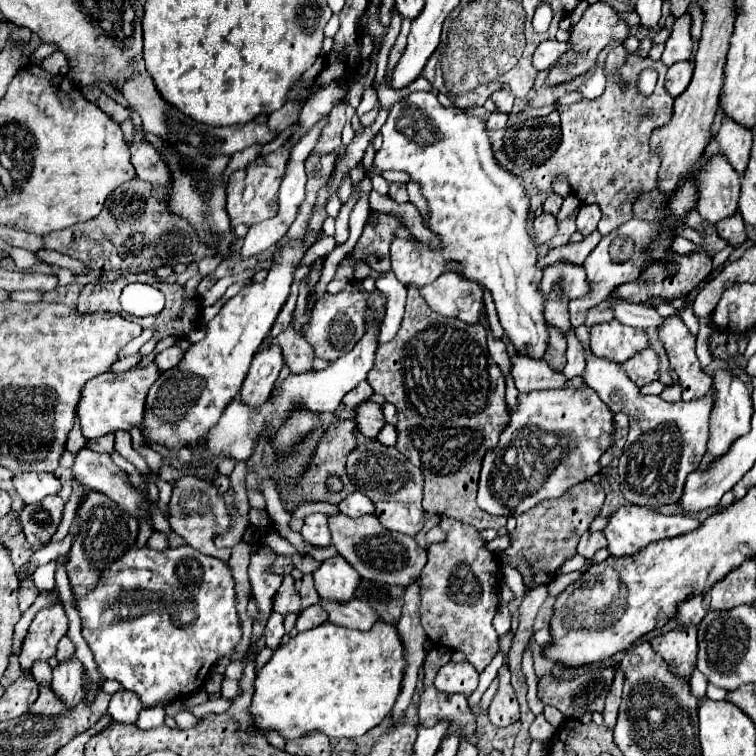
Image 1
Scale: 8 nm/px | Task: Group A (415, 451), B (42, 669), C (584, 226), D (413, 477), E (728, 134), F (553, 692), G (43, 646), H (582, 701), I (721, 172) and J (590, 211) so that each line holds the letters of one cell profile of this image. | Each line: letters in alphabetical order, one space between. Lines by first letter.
A
B
C J
D
E
F H
G
I

